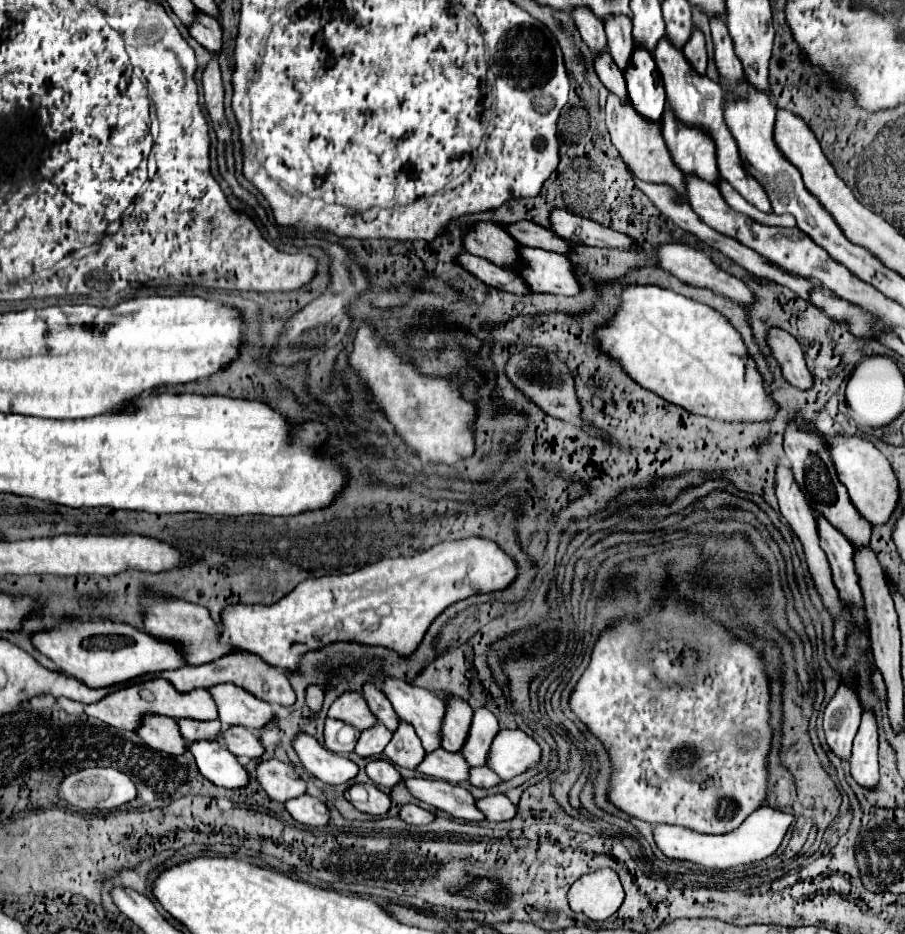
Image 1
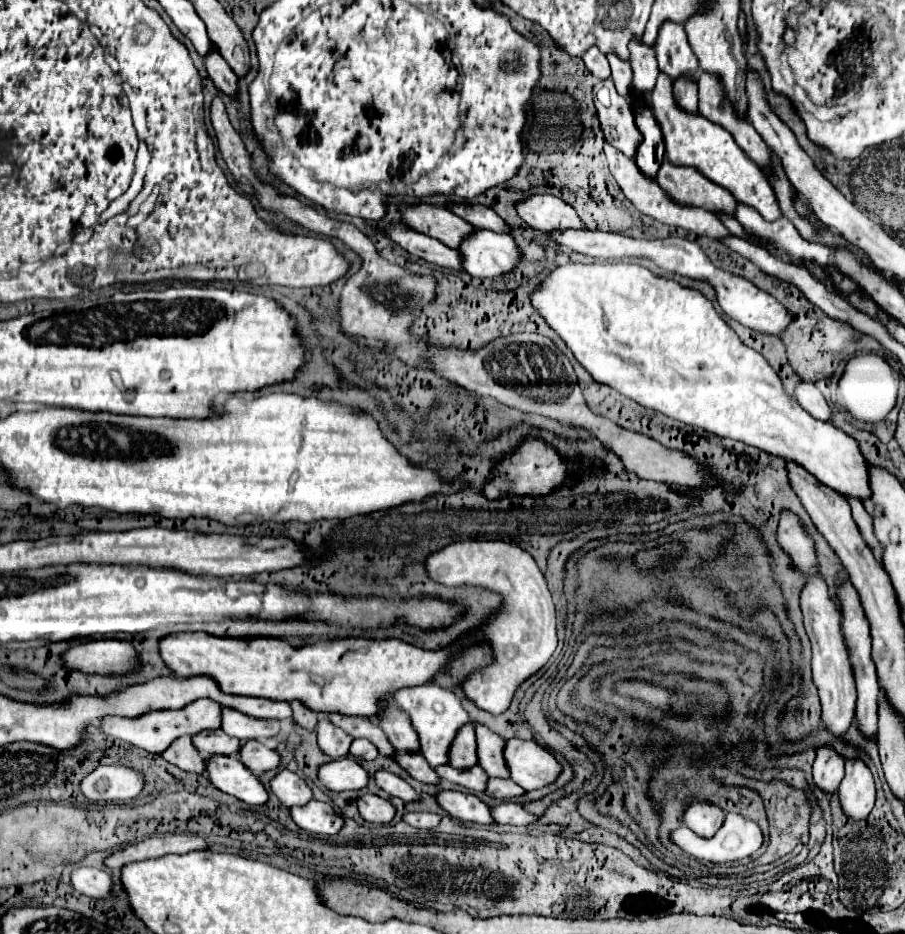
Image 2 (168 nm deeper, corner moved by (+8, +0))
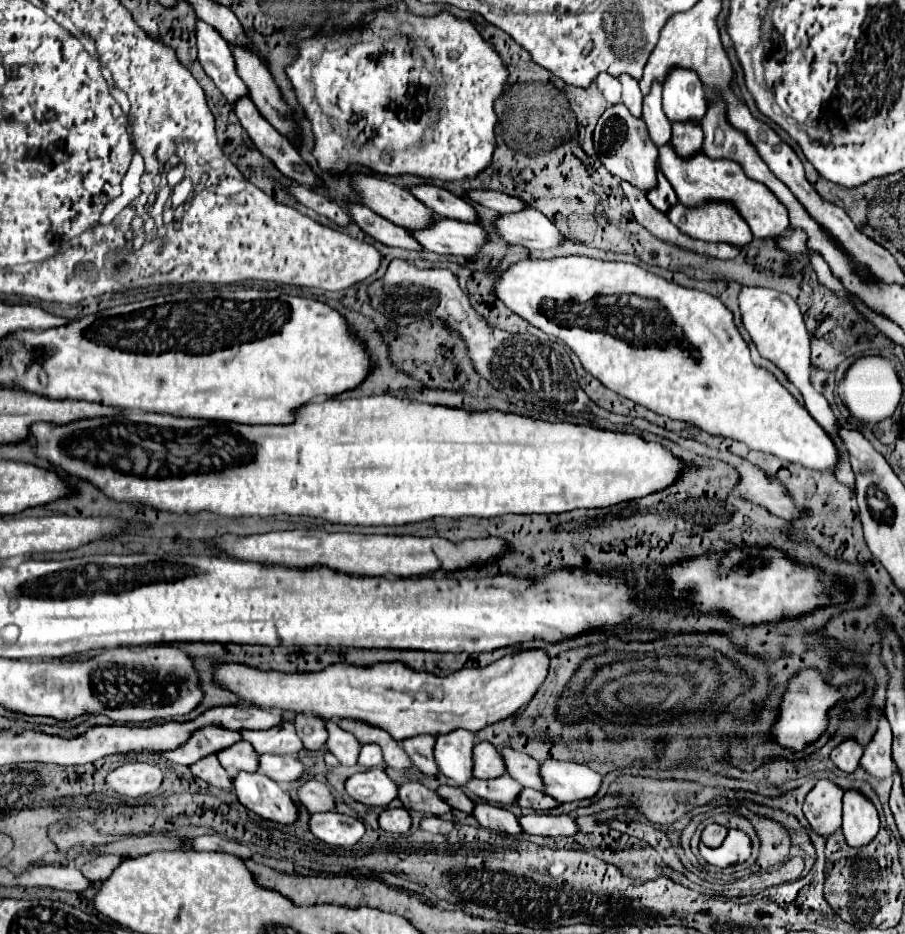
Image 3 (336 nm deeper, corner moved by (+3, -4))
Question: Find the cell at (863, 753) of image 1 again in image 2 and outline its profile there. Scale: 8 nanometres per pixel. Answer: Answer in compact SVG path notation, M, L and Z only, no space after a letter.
M846 761L846 777L840 785L840 805L848 819L864 821L876 799L874 779L862 761Z

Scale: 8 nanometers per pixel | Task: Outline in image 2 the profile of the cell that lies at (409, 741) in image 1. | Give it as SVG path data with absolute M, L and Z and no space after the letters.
M392 755L402 769L406 769L416 781L428 783L428 785L438 785L438 775L436 771L422 759L422 755Z

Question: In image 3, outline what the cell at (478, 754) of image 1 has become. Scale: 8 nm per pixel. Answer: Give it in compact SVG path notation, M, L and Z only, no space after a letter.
M501 747L499 753L503 755L503 763L505 763L507 773L515 781L519 781L523 787L543 791L543 783L539 777L539 763L533 757L525 755L521 751L515 751L511 747Z

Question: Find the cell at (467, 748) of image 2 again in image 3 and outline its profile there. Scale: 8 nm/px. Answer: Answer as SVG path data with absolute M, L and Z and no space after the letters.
M483 741L475 745L473 751L473 777L477 779L493 779L505 771L503 759L495 745Z

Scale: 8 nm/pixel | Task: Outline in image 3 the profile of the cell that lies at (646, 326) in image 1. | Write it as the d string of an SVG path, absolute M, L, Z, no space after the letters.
M559 257L559 259L525 259L519 261L517 265L513 265L509 271L503 273L503 277L499 279L497 287L495 287L497 297L517 315L521 315L523 319L527 319L531 325L535 325L537 329L541 329L547 335L553 335L557 339L561 339L581 361L581 365L595 377L599 379L607 389L611 389L613 393L627 397L651 411L655 411L657 415L669 417L669 419L677 419L677 421L685 421L691 423L695 427L699 427L701 431L707 431L711 435L719 435L719 437L729 437L735 441L745 443L749 449L755 451L763 451L763 453L771 453L783 461L801 465L805 469L813 469L813 471L835 471L837 463L839 463L839 451L835 447L835 441L831 439L831 435L827 435L827 431L823 431L823 427L819 427L819 423L815 423L815 419L811 419L809 411L763 367L757 367L751 357L749 357L749 347L743 341L743 337L739 335L735 323L733 323L733 313L713 295L697 291L697 289L687 289L681 287L673 281L667 281L665 277L659 277L639 265L633 263L615 263L615 261L599 261L599 259L589 259L589 257Z

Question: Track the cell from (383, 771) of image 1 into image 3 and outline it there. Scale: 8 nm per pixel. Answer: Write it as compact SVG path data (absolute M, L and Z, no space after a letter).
M407 781L399 785L399 799L405 809L421 811L425 815L445 815L451 809L435 791L417 781Z

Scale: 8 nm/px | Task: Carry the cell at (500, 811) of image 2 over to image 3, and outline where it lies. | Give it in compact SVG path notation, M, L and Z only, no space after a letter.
M531 813L519 817L519 825L523 833L543 835L543 837L569 837L577 833L577 825L567 815L547 815L547 813Z

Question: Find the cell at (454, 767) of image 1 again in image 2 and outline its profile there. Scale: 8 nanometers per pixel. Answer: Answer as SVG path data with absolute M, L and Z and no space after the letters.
M450 765L446 767L438 767L438 777L440 779L448 779L456 785L462 785L474 793L484 793L486 791L486 783L488 783L488 775L482 771L482 767L472 767L470 771L458 771Z

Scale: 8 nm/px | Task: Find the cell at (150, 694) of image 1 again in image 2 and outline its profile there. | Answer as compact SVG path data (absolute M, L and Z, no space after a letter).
M198 699L194 703L190 703L190 707L184 707L182 711L152 711L150 715L142 715L138 719L118 719L118 717L110 717L102 721L102 731L106 735L118 737L122 741L126 741L128 745L140 747L148 753L156 753L162 755L166 751L166 747L172 745L172 741L176 741L182 735L198 735L200 731L214 731L220 729L222 725L222 707L218 707L218 703L208 701L208 699Z

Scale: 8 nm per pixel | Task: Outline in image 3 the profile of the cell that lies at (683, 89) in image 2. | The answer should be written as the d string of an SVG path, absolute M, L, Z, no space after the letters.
M691 119L687 123L671 123L671 125L673 125L671 143L681 157L689 157L701 149L703 131L701 131L699 121Z

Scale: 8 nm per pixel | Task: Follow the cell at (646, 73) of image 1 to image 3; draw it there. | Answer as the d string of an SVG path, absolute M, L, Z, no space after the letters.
M659 171L659 179L657 185L647 191L647 199L651 201L651 205L663 213L667 213L675 203L677 203L677 195L671 187L671 183L667 183L667 177L663 175L663 171Z

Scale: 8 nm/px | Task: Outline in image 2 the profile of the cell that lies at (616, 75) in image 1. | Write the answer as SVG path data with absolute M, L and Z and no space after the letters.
M612 79L598 81L594 85L594 105L604 139L626 157L634 159L636 149L642 143L642 135L634 123L632 105L616 93Z

